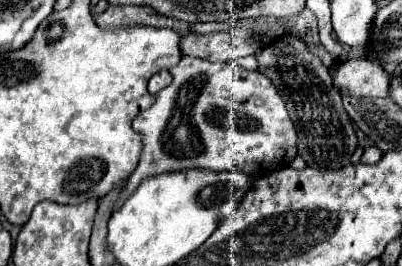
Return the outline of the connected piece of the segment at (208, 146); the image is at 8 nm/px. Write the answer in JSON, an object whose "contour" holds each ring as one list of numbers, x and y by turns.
{"contour":[[183,55,181,61,169,69,169,73,173,75,171,85,159,91,157,101,149,109,141,111,133,121,133,129,141,133,143,149,141,149,141,159,137,169,129,177,125,191,115,203,115,211,137,189,137,185,151,175,203,167,217,173,241,171,259,177,283,169,293,157,297,157,295,125,287,115,285,103,279,97,273,83,259,71,249,71,231,63,213,63,207,59,195,59]]}

